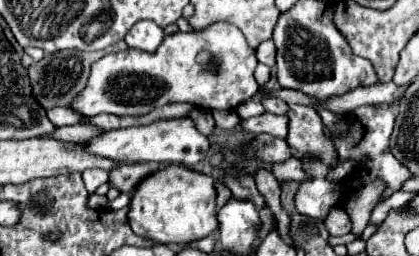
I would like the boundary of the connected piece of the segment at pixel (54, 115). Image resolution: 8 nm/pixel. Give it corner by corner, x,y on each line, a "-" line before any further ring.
55,107
55,109
49,109
47,111
47,117
49,117
49,121
53,123
53,125
75,125
75,123
79,123
81,121
81,115
79,113
75,113
75,111
71,111
71,109
67,109
67,107

